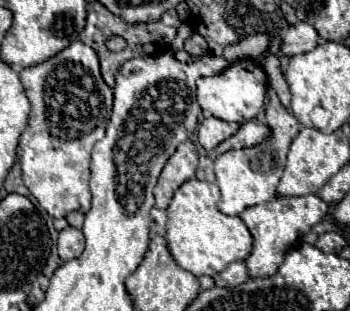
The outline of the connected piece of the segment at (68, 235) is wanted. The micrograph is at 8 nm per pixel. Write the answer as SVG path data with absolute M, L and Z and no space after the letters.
M67 227L59 233L59 257L61 261L69 261L69 259L77 259L77 255L81 255L81 251L85 249L85 235L81 229L75 227Z

